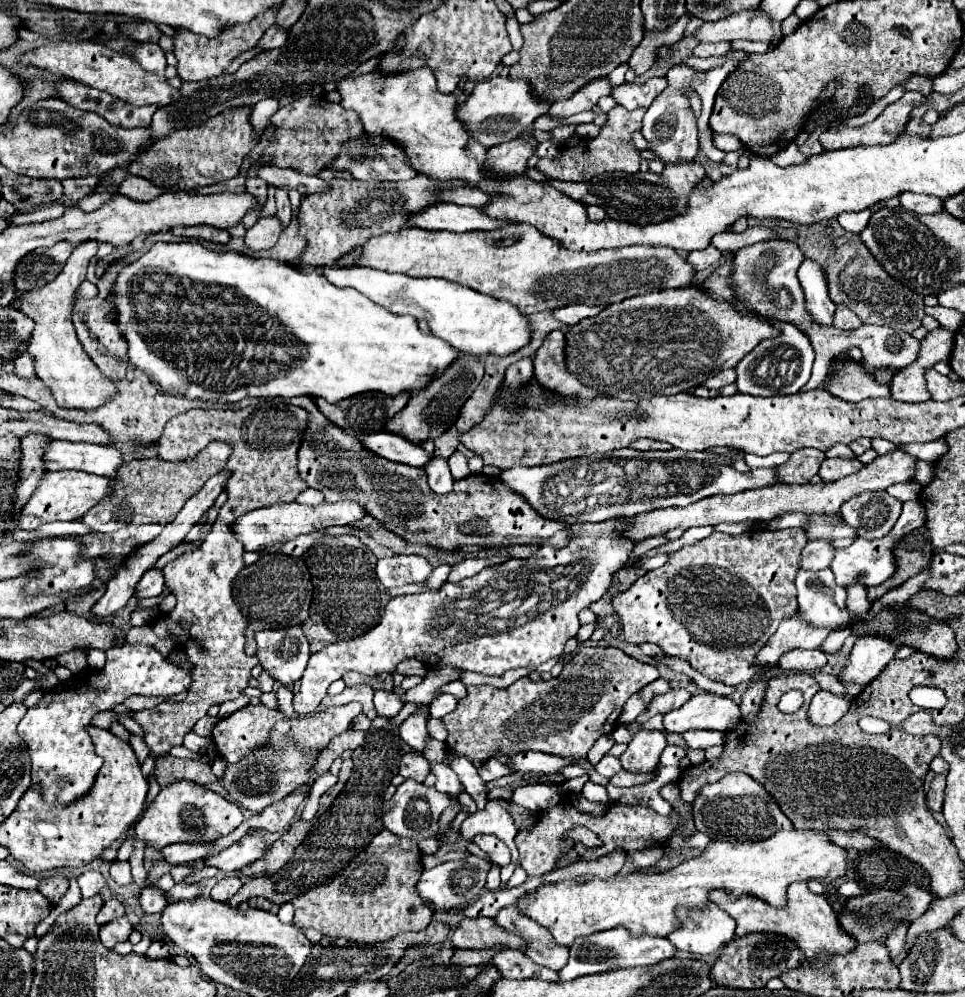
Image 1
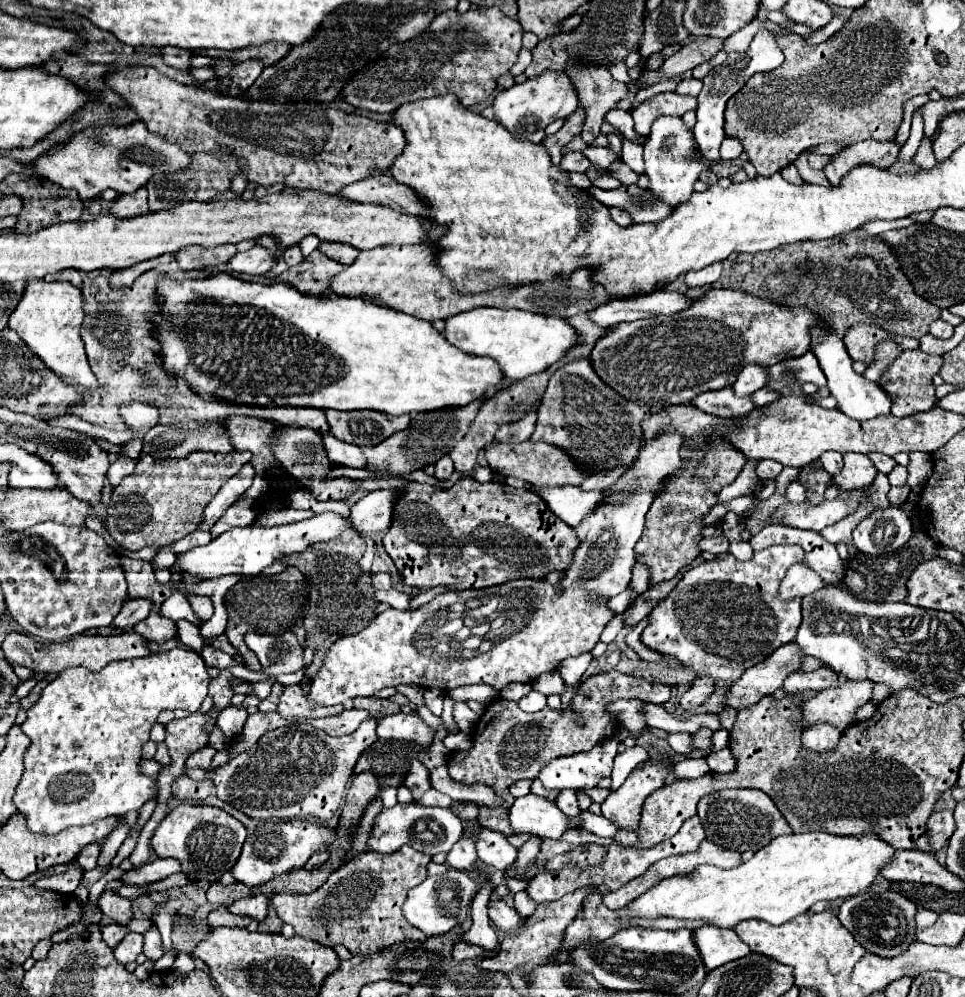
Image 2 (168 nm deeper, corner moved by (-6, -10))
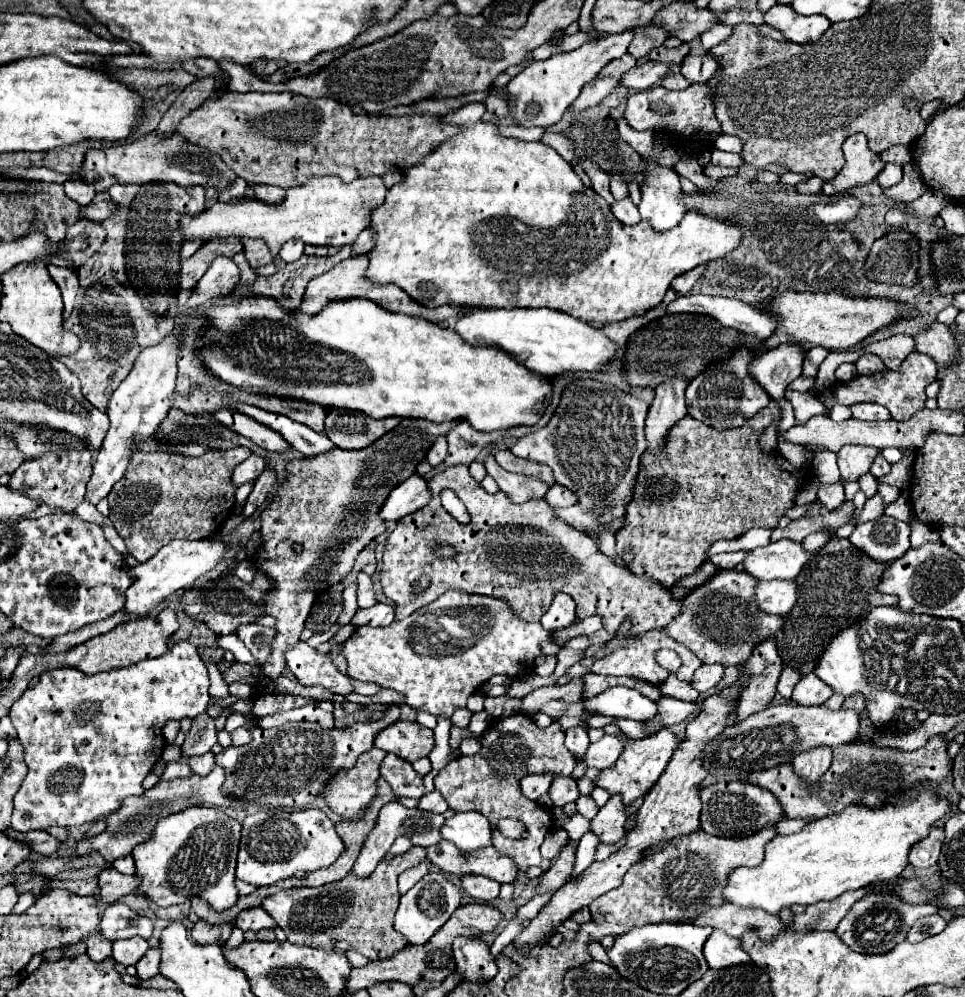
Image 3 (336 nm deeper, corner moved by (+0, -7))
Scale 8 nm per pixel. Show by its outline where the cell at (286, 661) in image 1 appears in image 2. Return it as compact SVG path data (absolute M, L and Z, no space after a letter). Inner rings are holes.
M291 631L277 637L247 633L245 643L261 661L261 671L257 673L259 681L269 681L285 673L297 673L305 667L303 647Z

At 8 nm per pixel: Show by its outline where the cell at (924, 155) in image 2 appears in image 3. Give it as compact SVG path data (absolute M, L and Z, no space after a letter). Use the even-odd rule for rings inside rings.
M909 162L903 166L903 180L897 186L893 186L891 190L885 190L883 194L895 202L911 202L923 196L925 190L927 188L919 176L919 168L913 162Z

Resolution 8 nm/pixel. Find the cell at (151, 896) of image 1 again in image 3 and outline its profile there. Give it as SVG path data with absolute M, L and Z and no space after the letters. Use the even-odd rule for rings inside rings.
M149 948L147 954L135 964L137 968L137 978L147 980L153 978L159 972L159 948Z

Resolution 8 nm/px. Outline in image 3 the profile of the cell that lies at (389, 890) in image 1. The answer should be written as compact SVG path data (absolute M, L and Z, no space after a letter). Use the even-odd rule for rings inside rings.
M417 846L407 852L407 856L403 854L395 860L383 860L369 878L355 878L353 874L347 874L341 882L335 884L277 892L263 900L261 908L271 918L275 918L281 930L285 930L291 944L335 952L355 950L369 960L385 960L407 946L405 936L393 928L393 916L401 898L397 890L397 876L407 868L423 862L423 856L425 850Z

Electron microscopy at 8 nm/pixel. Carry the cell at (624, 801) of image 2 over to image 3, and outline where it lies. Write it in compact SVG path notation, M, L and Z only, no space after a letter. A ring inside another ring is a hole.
M611 796L609 802L591 820L591 832L599 836L603 844L615 844L625 836L625 806L619 796Z

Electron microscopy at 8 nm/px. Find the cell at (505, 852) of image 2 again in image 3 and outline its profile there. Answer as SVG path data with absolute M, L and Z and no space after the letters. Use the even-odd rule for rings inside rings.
M461 812L443 824L441 836L451 840L457 848L471 852L491 844L491 826L479 812Z

